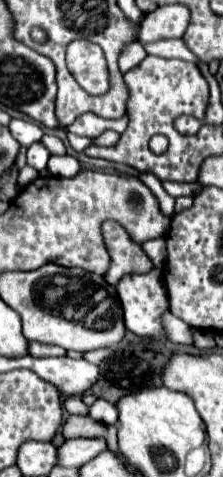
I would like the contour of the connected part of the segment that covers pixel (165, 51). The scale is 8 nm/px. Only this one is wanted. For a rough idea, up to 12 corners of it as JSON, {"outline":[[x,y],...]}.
{"outline":[[179,40],[143,44],[155,56],[199,64],[199,58]]}

